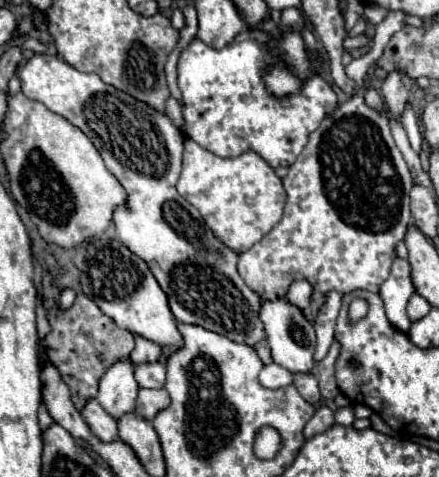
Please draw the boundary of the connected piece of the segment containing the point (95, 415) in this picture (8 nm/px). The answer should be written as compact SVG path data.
M90 401L82 411L84 421L90 425L90 431L104 443L118 441L118 423L98 405L98 401Z

